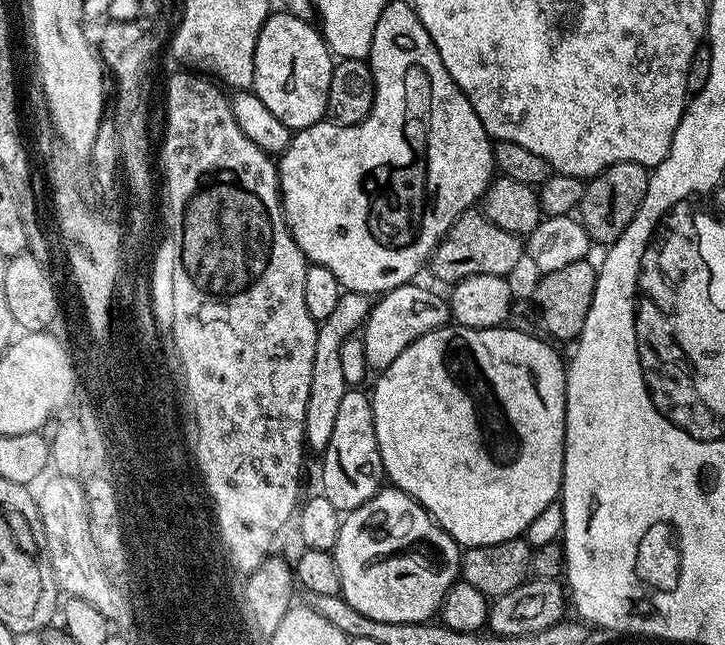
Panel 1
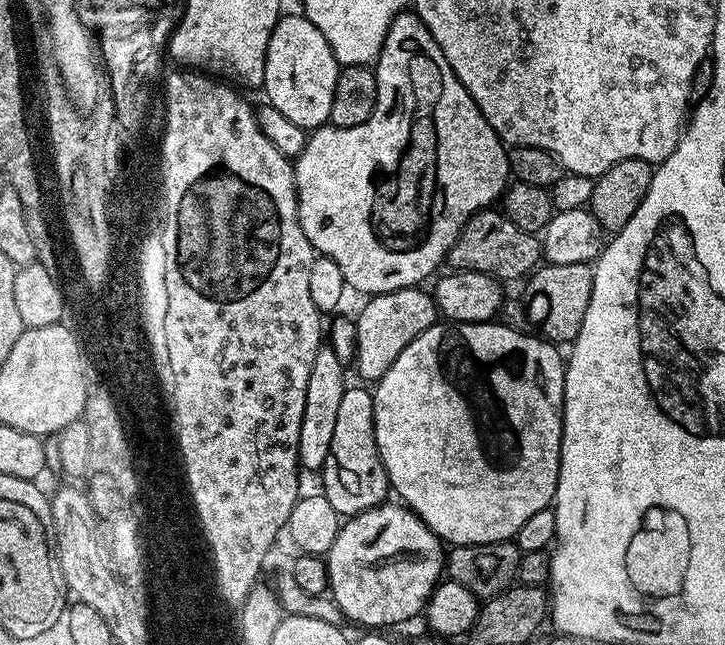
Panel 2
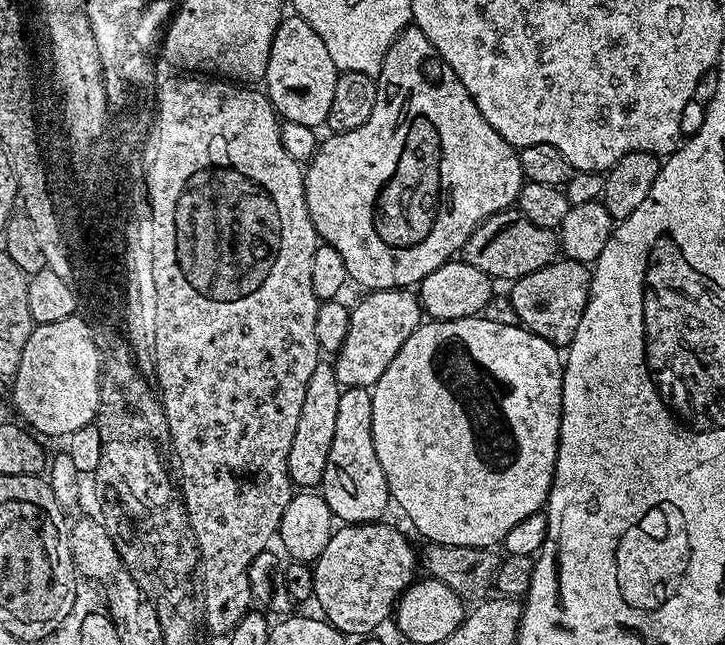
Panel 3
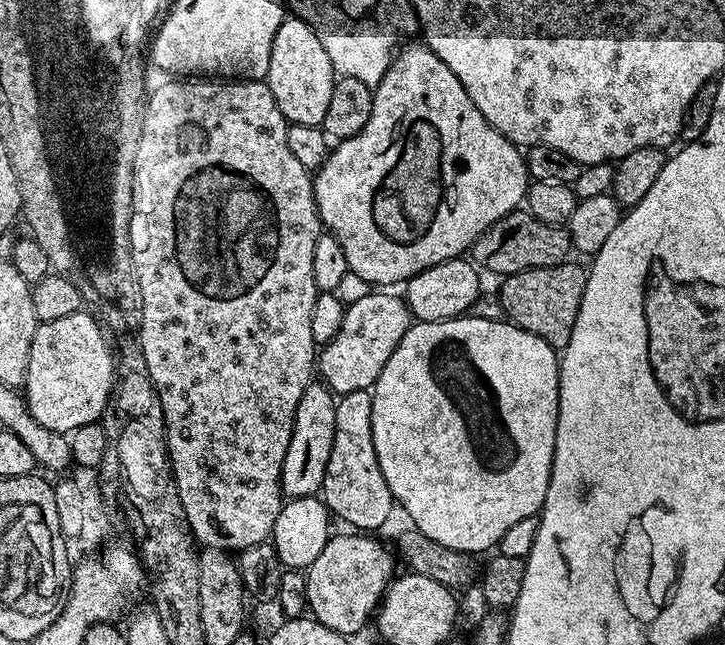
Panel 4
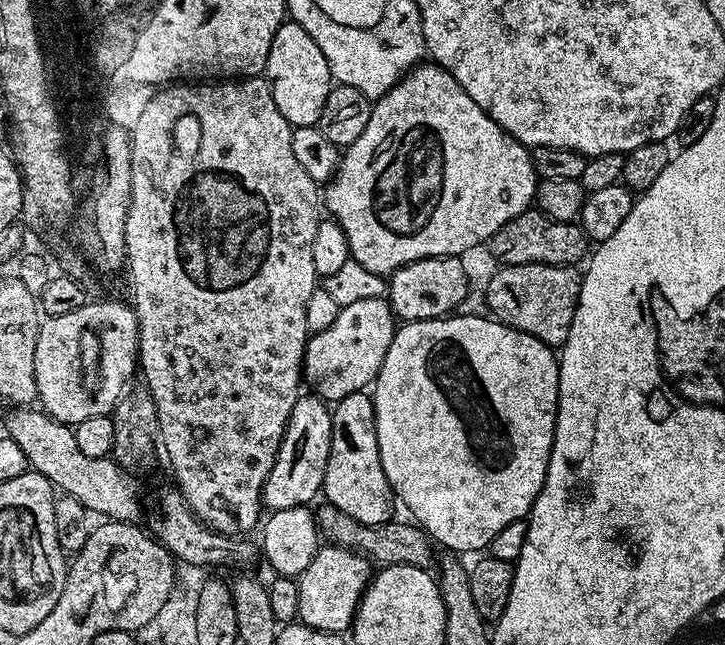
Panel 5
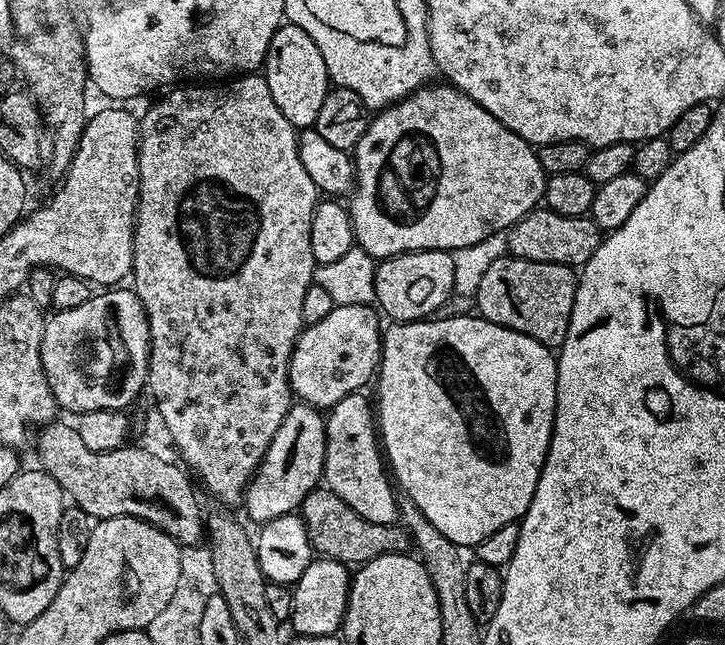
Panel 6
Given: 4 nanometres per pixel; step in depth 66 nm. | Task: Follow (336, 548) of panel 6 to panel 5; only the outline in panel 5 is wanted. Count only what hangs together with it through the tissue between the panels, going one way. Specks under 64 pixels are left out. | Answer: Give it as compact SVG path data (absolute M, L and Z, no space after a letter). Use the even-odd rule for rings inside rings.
M324 502L321 508L315 509L316 526L320 529L320 535L329 545L339 546L341 548L350 548L354 552L359 552L361 556L377 560L377 565L387 566L389 564L409 564L410 566L418 566L419 568L431 569L434 564L434 556L432 560L433 541L427 532L415 523L396 524L397 522L389 522L387 524L363 524L354 518L350 518L350 514L342 514L342 510L338 510L334 505Z

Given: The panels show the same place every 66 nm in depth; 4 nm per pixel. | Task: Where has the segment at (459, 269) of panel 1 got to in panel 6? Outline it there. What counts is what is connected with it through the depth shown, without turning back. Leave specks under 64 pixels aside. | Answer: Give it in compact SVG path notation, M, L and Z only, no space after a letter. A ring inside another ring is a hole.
M537 206L512 225L506 239L507 251L517 260L566 264L576 270L592 257L594 250L598 250L602 229L592 221L591 215L567 216L558 214L546 206Z

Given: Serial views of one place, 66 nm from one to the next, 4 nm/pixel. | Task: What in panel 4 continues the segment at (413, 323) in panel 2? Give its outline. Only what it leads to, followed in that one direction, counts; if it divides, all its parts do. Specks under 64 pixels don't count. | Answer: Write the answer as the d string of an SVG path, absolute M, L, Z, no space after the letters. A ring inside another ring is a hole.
M368 290L365 296L349 303L344 310L342 326L333 340L318 352L318 376L333 393L343 394L354 390L368 390L376 383L382 366L390 362L390 354L402 342L414 317L408 311L407 299L391 296L388 290Z

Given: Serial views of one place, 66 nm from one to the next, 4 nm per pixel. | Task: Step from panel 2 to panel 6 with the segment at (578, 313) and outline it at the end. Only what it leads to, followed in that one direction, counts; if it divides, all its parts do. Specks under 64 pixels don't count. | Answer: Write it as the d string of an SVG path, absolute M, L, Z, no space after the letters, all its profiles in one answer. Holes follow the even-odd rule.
M503 254L488 264L474 288L475 311L483 319L526 334L550 350L559 349L570 330L578 276L566 264L517 260Z

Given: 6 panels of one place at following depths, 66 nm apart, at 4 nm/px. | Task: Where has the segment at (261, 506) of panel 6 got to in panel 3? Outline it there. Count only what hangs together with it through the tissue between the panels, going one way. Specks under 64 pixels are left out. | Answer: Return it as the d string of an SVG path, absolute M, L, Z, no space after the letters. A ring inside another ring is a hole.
M331 363L314 366L310 382L306 382L306 398L302 398L302 414L298 414L298 430L294 434L294 446L290 446L288 473L293 485L300 490L312 490L324 483L326 458L330 454L330 442L334 442L334 425L338 419L338 398L342 385Z

